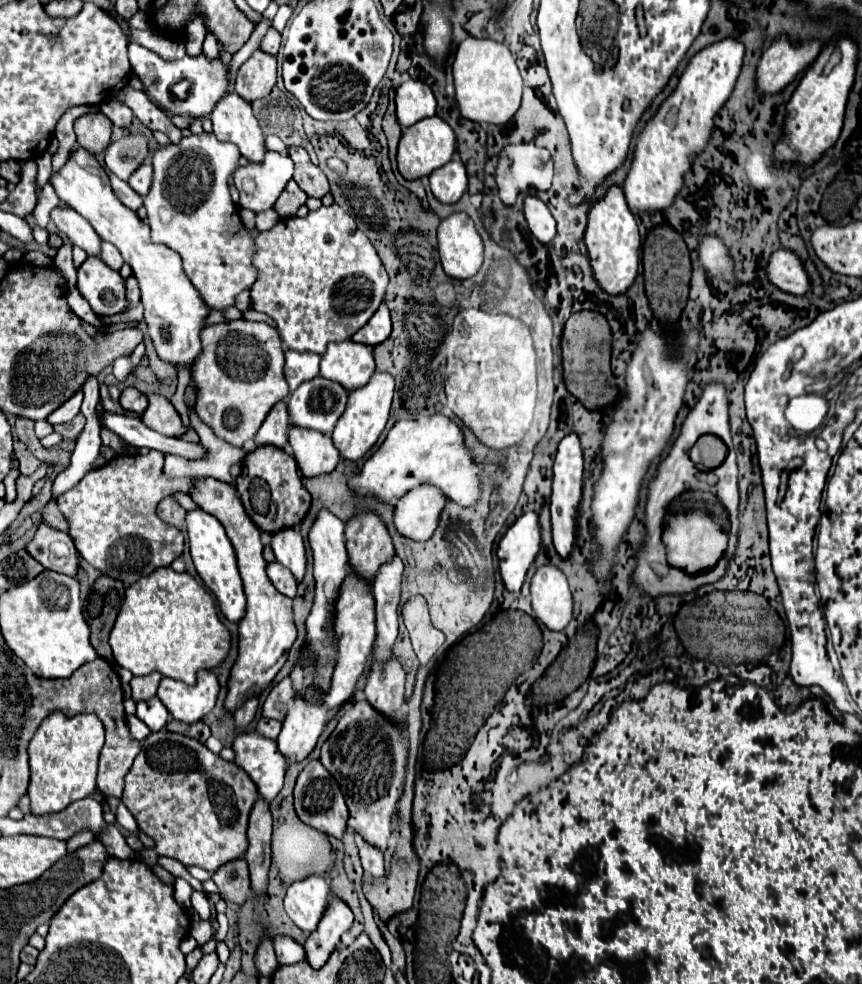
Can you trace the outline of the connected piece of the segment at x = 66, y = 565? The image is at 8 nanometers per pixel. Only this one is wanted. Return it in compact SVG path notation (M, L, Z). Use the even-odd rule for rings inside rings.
M40 524L34 538L24 546L34 560L38 560L46 570L76 576L78 572L78 552L68 534L58 532L46 524Z

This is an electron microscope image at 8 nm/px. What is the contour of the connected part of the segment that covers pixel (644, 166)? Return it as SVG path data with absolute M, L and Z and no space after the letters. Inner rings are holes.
M732 38L720 40L700 50L686 66L678 88L646 124L646 128L638 136L634 162L624 182L624 196L628 208L634 214L662 212L674 204L678 192L684 188L686 172L692 170L696 156L702 154L708 146L714 130L714 118L734 90L736 78L742 68L742 56L744 46Z

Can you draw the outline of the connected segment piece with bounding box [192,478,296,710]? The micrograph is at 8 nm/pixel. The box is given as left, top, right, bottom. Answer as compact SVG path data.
M198 478L192 488L194 502L200 504L202 510L218 518L218 522L224 526L238 558L238 570L244 582L244 592L248 598L246 604L246 616L238 624L238 658L232 666L230 682L228 682L228 696L226 696L226 710L236 710L252 696L258 696L264 692L264 688L274 680L278 670L284 666L288 652L296 640L296 626L292 618L292 600L282 596L266 576L266 560L262 558L262 540L260 530L248 514L244 512L244 506L236 494L236 488L232 484L218 482L214 478Z

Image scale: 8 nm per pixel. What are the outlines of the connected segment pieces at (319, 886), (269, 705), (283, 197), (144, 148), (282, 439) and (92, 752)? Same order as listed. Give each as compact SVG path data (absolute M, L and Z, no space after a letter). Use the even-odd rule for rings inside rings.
M308 876L300 882L294 882L284 898L284 908L292 922L306 934L314 932L320 918L324 916L332 892L328 882L322 876Z
M284 678L280 680L268 694L264 706L262 706L262 716L266 718L274 718L274 720L284 720L286 716L286 708L288 708L288 702L292 700L294 696L294 686L292 686L292 680L290 678Z
M294 180L288 182L288 186L284 188L284 192L280 194L280 198L276 200L274 204L274 210L282 216L282 218L288 218L288 216L296 216L296 210L300 206L304 206L308 200L308 196L298 188L298 184Z
M126 134L118 140L112 140L104 164L106 168L116 174L122 180L128 180L136 168L140 168L140 162L144 162L150 156L150 146L148 138L144 134Z
M278 402L270 414L266 416L264 424L260 426L254 442L256 446L276 446L276 448L286 448L288 436L288 408L284 402Z
M62 712L50 714L28 742L30 760L30 812L36 816L62 812L68 804L90 796L96 790L98 754L104 744L104 726L96 714L66 718Z

